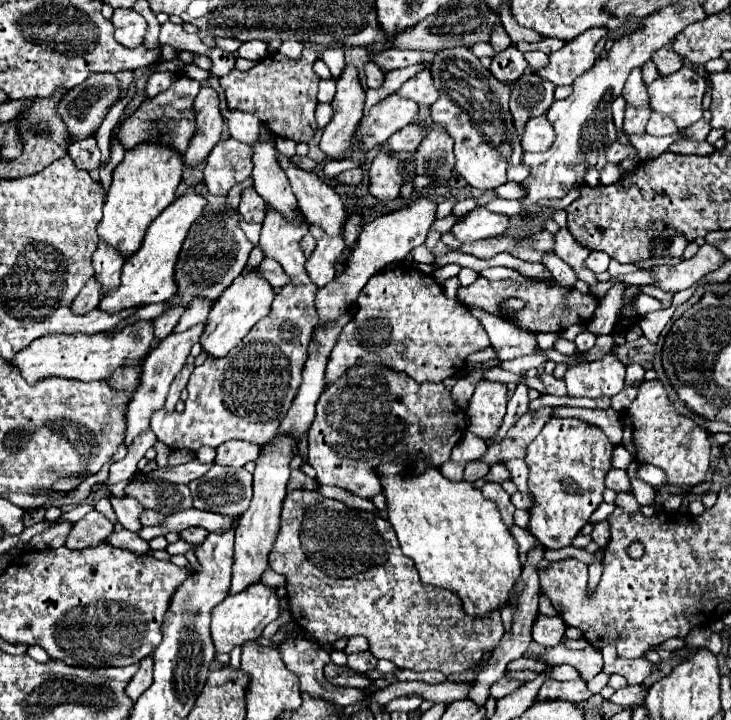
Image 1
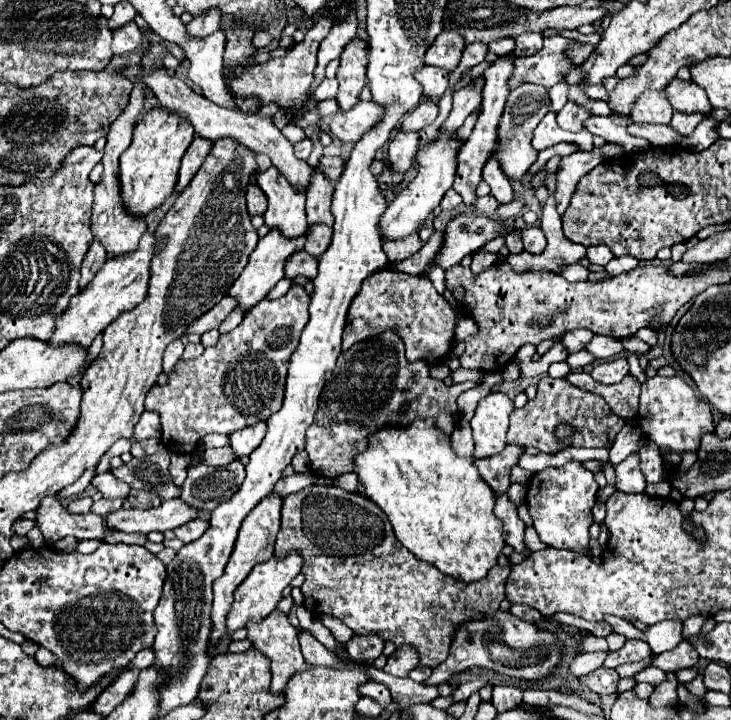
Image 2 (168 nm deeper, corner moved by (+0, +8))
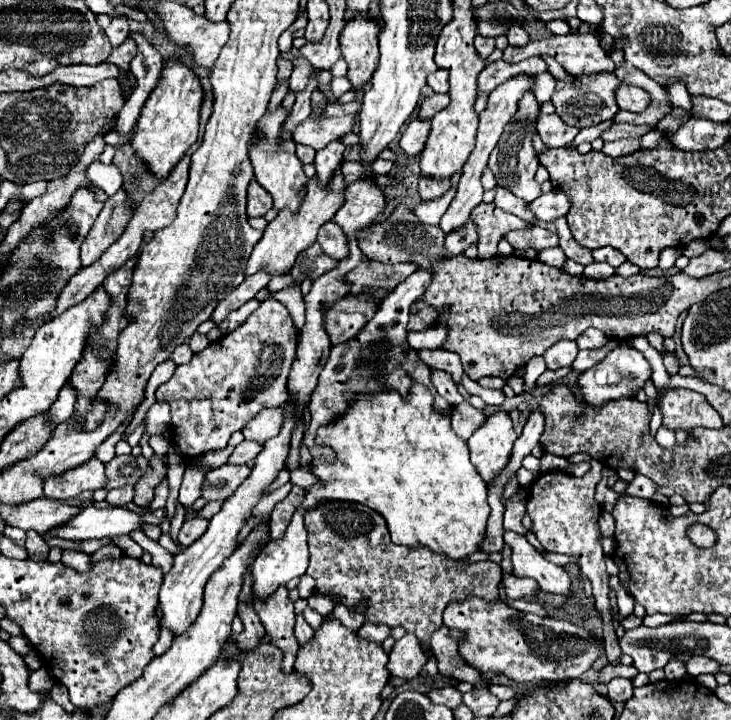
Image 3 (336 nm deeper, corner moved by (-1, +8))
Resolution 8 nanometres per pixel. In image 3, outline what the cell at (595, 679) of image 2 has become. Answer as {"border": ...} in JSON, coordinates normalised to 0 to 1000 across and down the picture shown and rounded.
{"border":[[[839,942],[836,947],[833,947],[833,969],[839,972],[839,975],[858,975],[863,967],[866,967],[866,961],[863,961],[863,944],[858,944],[858,942]]]}

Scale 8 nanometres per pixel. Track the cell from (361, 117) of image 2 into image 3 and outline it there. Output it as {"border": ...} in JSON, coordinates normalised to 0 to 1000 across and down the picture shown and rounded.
{"border":[[[486,161],[466,164],[420,164],[401,181],[401,194],[406,200],[425,203],[428,208],[445,206],[453,194],[469,192],[483,181]]]}

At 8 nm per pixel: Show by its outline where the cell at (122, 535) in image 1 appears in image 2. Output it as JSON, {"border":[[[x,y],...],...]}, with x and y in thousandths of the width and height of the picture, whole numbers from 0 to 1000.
{"border":[[[66,689],[55,697],[49,728],[57,736],[66,756],[74,756],[77,750],[88,744],[104,744],[104,747],[142,747],[145,742],[153,742],[159,736],[150,736],[142,728],[142,719],[120,711],[120,714],[96,714],[74,689]]]}

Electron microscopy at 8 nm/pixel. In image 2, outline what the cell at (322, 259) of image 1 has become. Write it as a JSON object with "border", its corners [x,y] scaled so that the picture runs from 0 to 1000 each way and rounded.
{"border":[[[432,236],[432,244],[427,244],[424,261],[419,267],[419,300],[421,311],[446,311],[454,314],[454,281],[457,253],[451,253],[438,236]]]}

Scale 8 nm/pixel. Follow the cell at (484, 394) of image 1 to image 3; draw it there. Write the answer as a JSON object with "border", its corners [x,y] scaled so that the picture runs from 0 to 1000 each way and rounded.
{"border":[[[680,572],[666,581],[666,586],[639,611],[644,642],[666,672],[696,642],[696,628],[705,611],[707,603],[694,572]]]}

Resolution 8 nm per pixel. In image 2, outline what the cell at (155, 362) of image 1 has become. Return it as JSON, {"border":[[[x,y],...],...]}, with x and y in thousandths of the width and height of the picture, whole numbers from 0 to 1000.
{"border":[[[304,414],[293,428],[287,428],[279,439],[274,439],[274,442],[268,442],[260,453],[257,453],[257,458],[254,458],[254,464],[276,464],[276,461],[285,461],[285,458],[293,458],[293,456],[298,456],[301,453],[301,447],[317,433],[323,428],[323,419],[317,417],[317,414]]]}

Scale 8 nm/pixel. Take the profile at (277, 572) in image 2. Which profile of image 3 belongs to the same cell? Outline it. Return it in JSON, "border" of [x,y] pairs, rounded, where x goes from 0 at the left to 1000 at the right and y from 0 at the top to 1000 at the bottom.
{"border":[[[565,533],[560,550],[549,550],[546,544],[488,550],[488,556],[483,556],[466,583],[456,583],[456,589],[442,589],[434,597],[434,617],[447,617],[450,622],[456,622],[456,628],[461,628],[461,633],[453,642],[436,636],[425,642],[425,658],[434,664],[434,669],[417,678],[417,694],[404,708],[390,744],[384,750],[371,750],[343,786],[343,797],[349,803],[346,828],[365,831],[384,811],[393,811],[398,803],[417,797],[423,783],[423,758],[415,717],[423,706],[431,706],[434,700],[450,694],[488,697],[518,711],[527,719],[540,756],[551,756],[560,761],[576,756],[598,769],[611,769],[617,778],[633,778],[636,772],[655,764],[669,719],[666,672],[642,639],[639,614],[620,600],[617,575],[592,567],[592,547],[581,536]]]}

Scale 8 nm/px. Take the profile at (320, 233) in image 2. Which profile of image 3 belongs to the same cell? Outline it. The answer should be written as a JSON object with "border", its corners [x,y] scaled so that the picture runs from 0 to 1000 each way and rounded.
{"border":[[[447,308],[439,314],[434,336],[442,342],[445,353],[458,361],[469,361],[472,356],[477,356],[477,339],[472,339],[472,322],[466,322],[466,317],[461,317],[458,308]]]}

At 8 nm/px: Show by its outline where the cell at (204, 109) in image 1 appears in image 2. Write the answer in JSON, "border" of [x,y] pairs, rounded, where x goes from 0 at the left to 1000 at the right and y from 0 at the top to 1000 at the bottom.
{"border":[[[265,189],[263,200],[257,203],[257,208],[254,208],[252,219],[249,219],[249,233],[246,233],[241,264],[252,264],[260,256],[260,250],[265,247],[265,242],[274,236],[279,219],[285,217],[290,200],[293,200],[290,194],[279,194],[276,189]]]}

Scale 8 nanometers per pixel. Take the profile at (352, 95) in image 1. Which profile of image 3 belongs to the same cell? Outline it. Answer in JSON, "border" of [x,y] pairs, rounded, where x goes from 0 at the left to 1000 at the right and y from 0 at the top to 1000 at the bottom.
{"border":[[[502,17],[483,22],[483,28],[477,28],[466,44],[466,72],[477,89],[475,108],[486,125],[499,119],[516,94],[516,44],[518,36]]]}

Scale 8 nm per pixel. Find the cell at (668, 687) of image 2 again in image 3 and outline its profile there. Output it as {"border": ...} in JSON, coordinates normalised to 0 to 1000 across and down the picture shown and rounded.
{"border":[[[918,917],[907,931],[910,931],[910,944],[929,944],[940,936],[934,917]]]}

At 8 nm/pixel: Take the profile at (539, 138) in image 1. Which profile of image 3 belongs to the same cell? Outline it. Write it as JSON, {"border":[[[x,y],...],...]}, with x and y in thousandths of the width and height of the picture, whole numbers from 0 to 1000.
{"border":[[[751,158],[735,164],[735,183],[748,206],[767,206],[767,203],[778,203],[792,181],[767,169],[765,161]]]}

